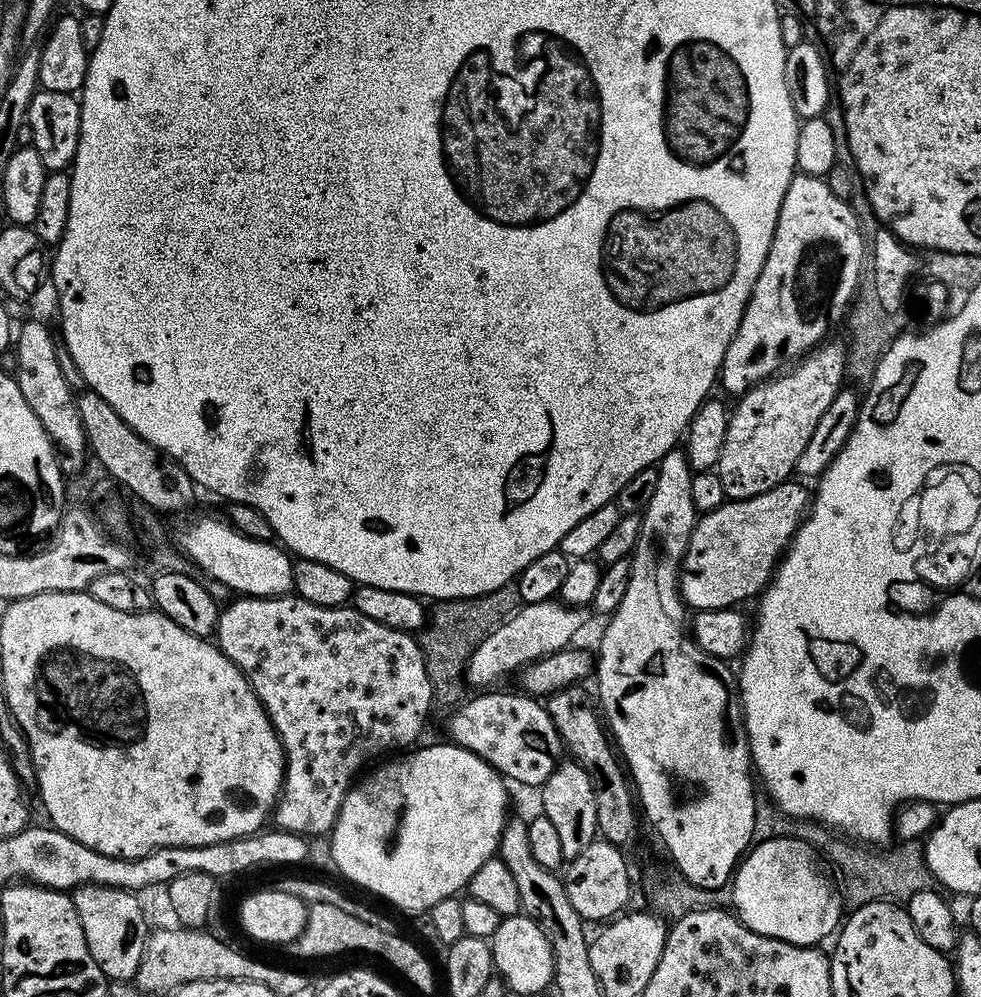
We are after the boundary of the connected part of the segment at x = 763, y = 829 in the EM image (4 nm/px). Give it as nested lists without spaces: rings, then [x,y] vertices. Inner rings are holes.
[[[755,793],[754,798],[753,843],[776,838],[794,838],[809,843],[819,855],[823,857],[826,855],[840,872],[843,903],[849,909],[860,908],[874,900],[904,904],[914,894],[922,893],[924,890],[934,890],[939,893],[943,891],[943,884],[930,871],[925,860],[923,845],[917,841],[899,841],[895,843],[896,846],[891,845],[887,850],[877,850],[848,841],[842,836],[834,838],[835,831],[816,820],[800,820],[785,815],[765,793]]]

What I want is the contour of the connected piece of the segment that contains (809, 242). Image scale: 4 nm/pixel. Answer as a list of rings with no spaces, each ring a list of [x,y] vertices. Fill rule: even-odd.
[[[803,174],[793,176],[782,198],[766,262],[758,274],[758,282],[754,282],[752,296],[748,299],[748,305],[742,314],[742,322],[730,346],[726,346],[718,377],[719,383],[724,383],[724,388],[728,392],[746,393],[777,375],[789,362],[825,343],[829,339],[828,331],[839,320],[841,323],[848,316],[849,308],[861,287],[860,275],[863,272],[865,275],[866,236],[849,201],[838,198],[824,178]]]

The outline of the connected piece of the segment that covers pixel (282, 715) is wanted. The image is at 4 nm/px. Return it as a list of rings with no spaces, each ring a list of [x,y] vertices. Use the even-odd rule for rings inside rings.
[[[295,594],[283,596],[270,596],[267,598],[236,598],[233,604],[228,604],[219,609],[214,631],[214,643],[220,649],[221,654],[234,664],[248,679],[249,686],[260,700],[260,705],[266,710],[274,730],[278,734],[280,744],[284,747],[284,787],[280,789],[274,809],[274,824],[281,832],[294,832],[298,836],[313,838],[331,833],[336,819],[340,813],[342,802],[346,798],[348,789],[361,775],[360,768],[367,769],[375,756],[388,752],[391,748],[404,748],[415,745],[424,723],[428,720],[428,712],[432,707],[432,686],[427,677],[426,662],[423,658],[423,650],[420,649],[419,639],[413,633],[394,630],[382,622],[374,622],[366,618],[356,608],[345,606],[343,608],[327,608],[326,606],[314,606],[314,602],[306,602],[306,598]]]

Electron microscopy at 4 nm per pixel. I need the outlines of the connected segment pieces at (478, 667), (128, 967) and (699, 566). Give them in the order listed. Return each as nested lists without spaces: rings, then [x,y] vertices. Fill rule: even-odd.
[[[553,598],[551,600],[543,600],[542,602],[534,602],[533,604],[524,604],[516,609],[516,611],[508,617],[503,624],[498,626],[493,633],[482,641],[478,647],[473,650],[473,654],[468,659],[466,669],[467,683],[473,684],[476,690],[488,690],[499,682],[503,676],[508,676],[519,673],[521,670],[528,667],[535,660],[540,660],[544,656],[549,656],[555,652],[563,652],[569,647],[568,644],[576,635],[580,632],[580,627],[584,624],[584,612],[585,609],[580,606],[573,606],[571,604],[565,604],[559,599]]]
[[[83,884],[81,888],[71,893],[74,906],[78,910],[78,922],[82,922],[82,934],[86,934],[86,946],[90,946],[90,954],[94,962],[107,976],[109,981],[135,981],[138,974],[138,966],[142,962],[142,954],[146,950],[146,942],[150,935],[148,920],[144,917],[144,908],[140,905],[141,897],[135,892],[118,890],[110,886],[98,886],[97,884]]]
[[[785,482],[774,486],[769,492],[758,494],[754,498],[746,498],[745,500],[729,500],[725,499],[724,503],[719,504],[714,510],[703,513],[696,521],[696,528],[690,534],[690,542],[688,543],[688,552],[684,555],[684,563],[680,569],[680,596],[684,599],[685,605],[689,609],[705,612],[706,610],[714,610],[715,608],[730,608],[740,606],[743,600],[759,597],[764,589],[768,586],[768,581],[772,579],[773,572],[776,571],[777,564],[780,563],[787,547],[792,543],[792,536],[800,528],[800,521],[804,519],[810,508],[810,492],[803,488],[800,484],[792,484],[793,482]]]

